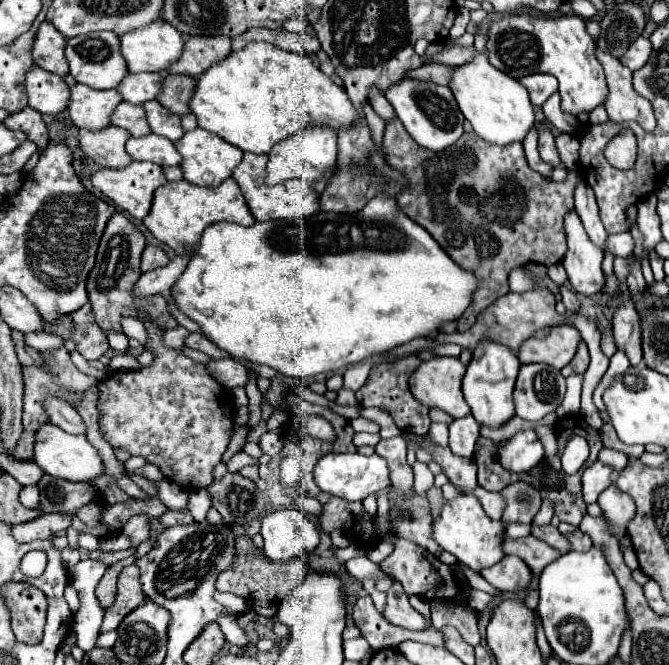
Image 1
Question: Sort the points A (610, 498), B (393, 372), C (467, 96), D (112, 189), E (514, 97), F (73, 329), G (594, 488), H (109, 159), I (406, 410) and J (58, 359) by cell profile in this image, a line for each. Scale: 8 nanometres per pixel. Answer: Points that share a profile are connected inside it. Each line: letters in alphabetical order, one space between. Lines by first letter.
A
B I
C E
D
F
G
H
J

